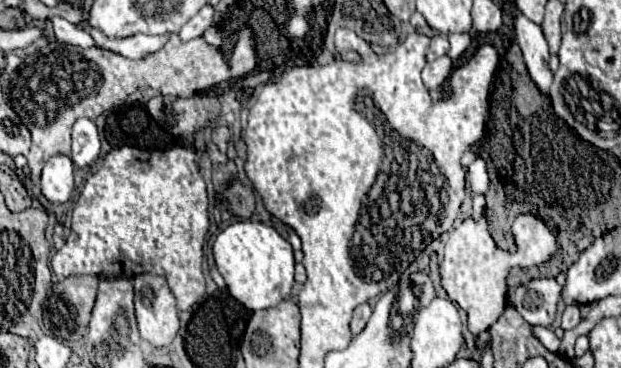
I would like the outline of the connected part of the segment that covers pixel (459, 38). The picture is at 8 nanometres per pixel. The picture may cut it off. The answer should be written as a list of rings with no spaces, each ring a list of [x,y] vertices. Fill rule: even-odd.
[[[454,32],[454,34],[448,34],[448,40],[450,40],[448,56],[458,58],[472,44],[472,34],[470,32]]]

